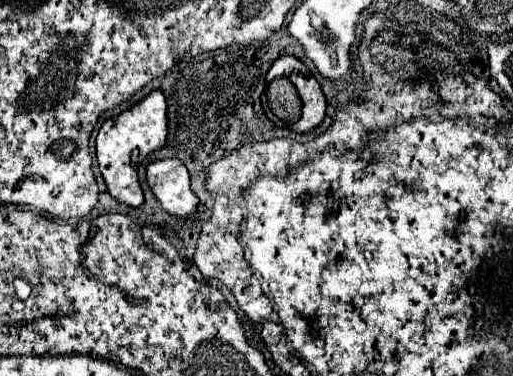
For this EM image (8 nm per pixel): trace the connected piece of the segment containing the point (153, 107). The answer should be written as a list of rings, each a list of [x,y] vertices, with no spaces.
[[[159,89],[151,91],[147,97],[143,97],[137,105],[131,109],[109,117],[99,133],[97,133],[97,163],[99,171],[105,179],[107,191],[113,199],[129,205],[139,207],[143,203],[143,191],[139,185],[139,179],[135,175],[135,167],[151,153],[163,147],[167,139],[167,103]]]

